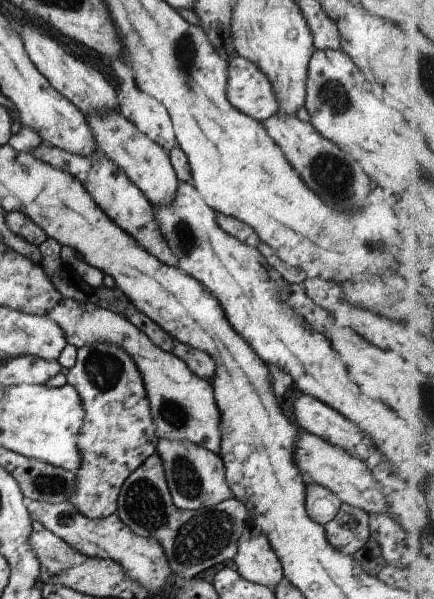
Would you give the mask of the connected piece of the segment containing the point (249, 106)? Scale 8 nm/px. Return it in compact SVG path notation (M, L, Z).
M237 56L228 62L225 95L231 107L263 123L274 115L277 100L269 80L252 63Z

